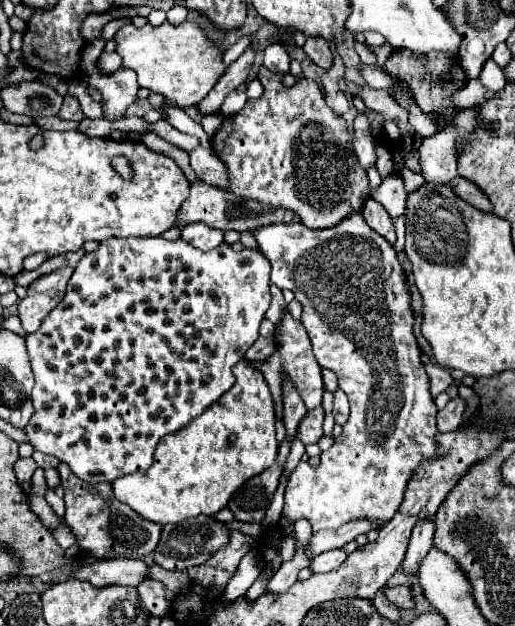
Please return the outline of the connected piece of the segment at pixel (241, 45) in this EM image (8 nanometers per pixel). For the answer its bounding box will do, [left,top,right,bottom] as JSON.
[223,36,252,68]

